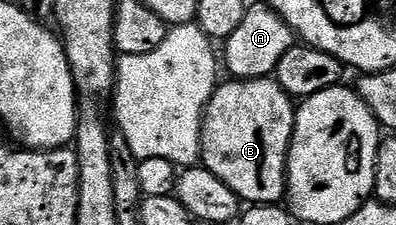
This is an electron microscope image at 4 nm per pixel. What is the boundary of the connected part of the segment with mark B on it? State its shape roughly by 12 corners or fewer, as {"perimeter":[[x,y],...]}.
{"perimeter":[[228,78],[200,155],[249,205],[280,204],[296,125],[275,79]]}

